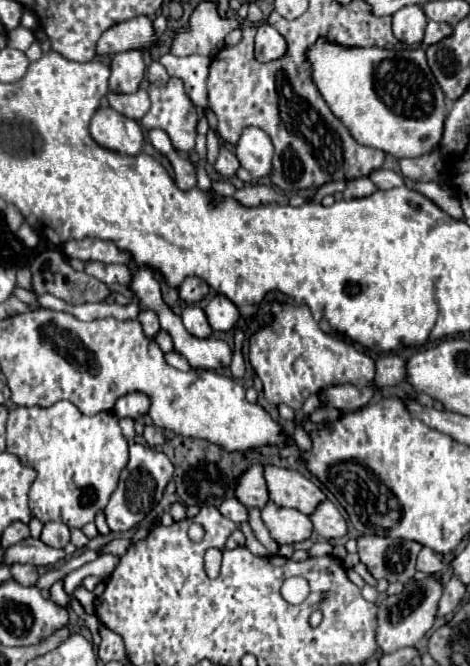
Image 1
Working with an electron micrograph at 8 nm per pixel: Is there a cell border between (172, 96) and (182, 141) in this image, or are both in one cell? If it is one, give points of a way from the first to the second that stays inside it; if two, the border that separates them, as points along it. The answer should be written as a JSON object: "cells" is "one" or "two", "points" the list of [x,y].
{"cells":"one","points":[[176,117]]}

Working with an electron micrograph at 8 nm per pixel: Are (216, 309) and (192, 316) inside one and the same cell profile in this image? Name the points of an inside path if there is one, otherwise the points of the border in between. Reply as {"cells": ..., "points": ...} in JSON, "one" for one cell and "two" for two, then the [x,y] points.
{"cells":"two","points":[[203,305],[209,325],[214,329],[214,331]]}

